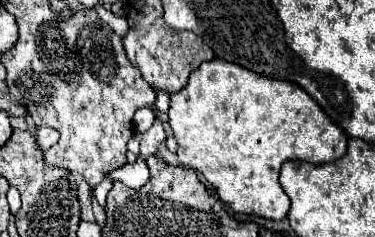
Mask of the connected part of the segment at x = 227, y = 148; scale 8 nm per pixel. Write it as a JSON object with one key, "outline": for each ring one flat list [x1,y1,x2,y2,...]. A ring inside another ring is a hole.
{"outline":[[211,60,211,62,203,62,189,78,189,84,177,92,177,94,171,94,171,108,169,108,169,124,173,128,173,136,179,144,177,148,177,158,183,166,187,168,193,168,197,170,199,174,205,176,205,180,217,188,219,192,219,198,229,204,237,214,255,214,255,216,261,216,261,218,269,218,269,220,283,220,289,212,289,198,285,196,285,190,283,186,279,184,279,168,285,160,305,160,305,162,313,162,313,164,325,164,325,162,335,162,337,158,341,158,347,150,347,136,345,132,335,124,331,122,331,118,321,110,321,106,297,84,291,84,287,80,277,80,277,78,267,78,267,76,261,76,261,74,255,74,239,64,233,64,233,62,225,62,225,60]]}

